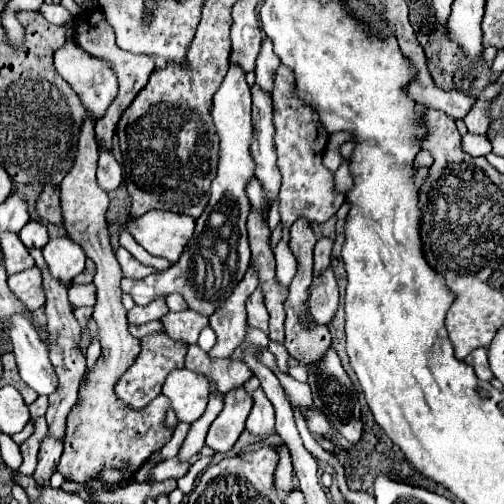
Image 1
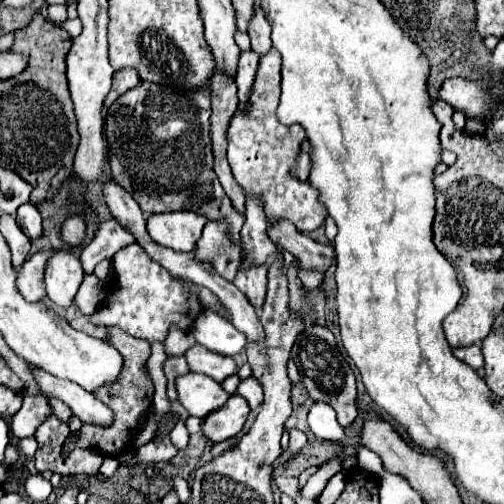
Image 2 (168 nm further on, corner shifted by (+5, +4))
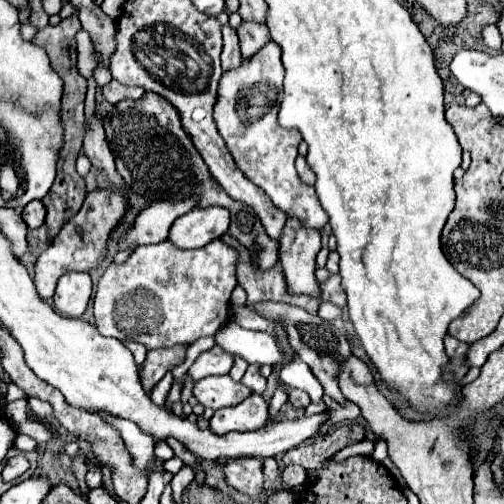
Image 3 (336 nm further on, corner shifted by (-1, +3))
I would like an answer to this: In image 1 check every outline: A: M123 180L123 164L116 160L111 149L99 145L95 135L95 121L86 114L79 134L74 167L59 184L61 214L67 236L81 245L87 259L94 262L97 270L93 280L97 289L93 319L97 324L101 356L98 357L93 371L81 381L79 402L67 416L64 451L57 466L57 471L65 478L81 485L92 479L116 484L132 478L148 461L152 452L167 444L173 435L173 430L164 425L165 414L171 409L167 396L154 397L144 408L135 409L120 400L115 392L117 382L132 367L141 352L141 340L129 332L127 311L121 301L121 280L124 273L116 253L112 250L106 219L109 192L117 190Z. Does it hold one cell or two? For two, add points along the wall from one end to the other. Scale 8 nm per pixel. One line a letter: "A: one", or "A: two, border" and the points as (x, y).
A: two, border (99, 145), (96, 163), (96, 183), (108, 193)

